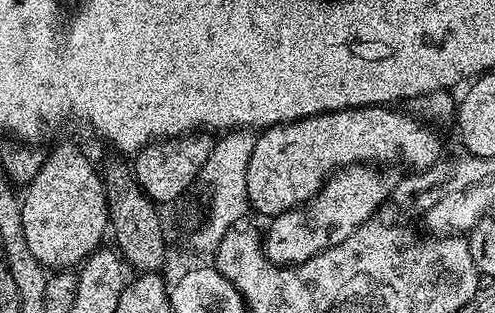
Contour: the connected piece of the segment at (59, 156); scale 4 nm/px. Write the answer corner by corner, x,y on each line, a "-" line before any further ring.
58,145
42,158
40,171
25,186
26,194
20,197
22,230
28,243
28,251
39,265
50,271
66,271
81,266
82,262
103,244
102,236
108,233
110,224
109,207
106,203
104,177
94,170
94,165
74,145

